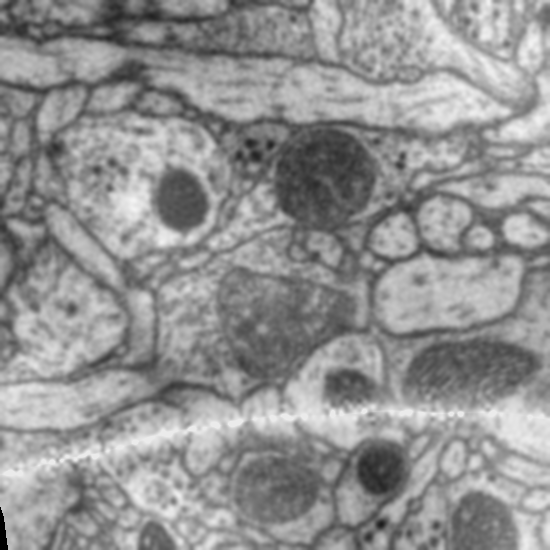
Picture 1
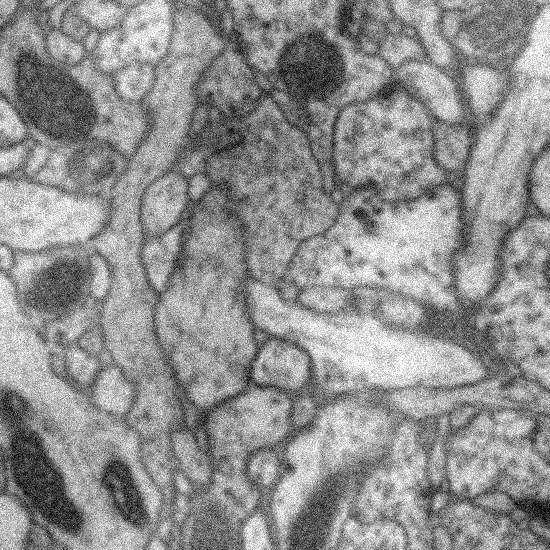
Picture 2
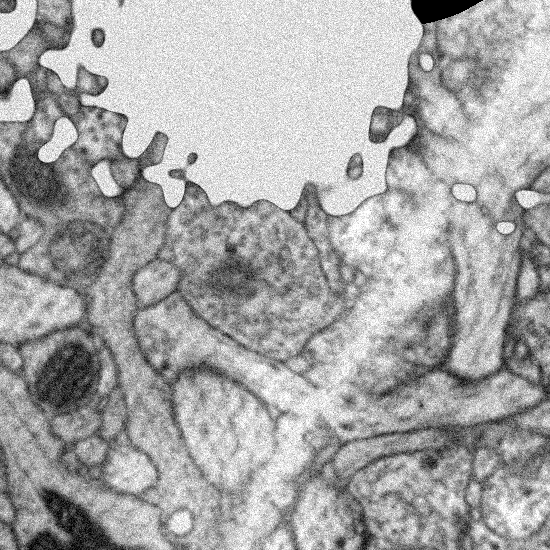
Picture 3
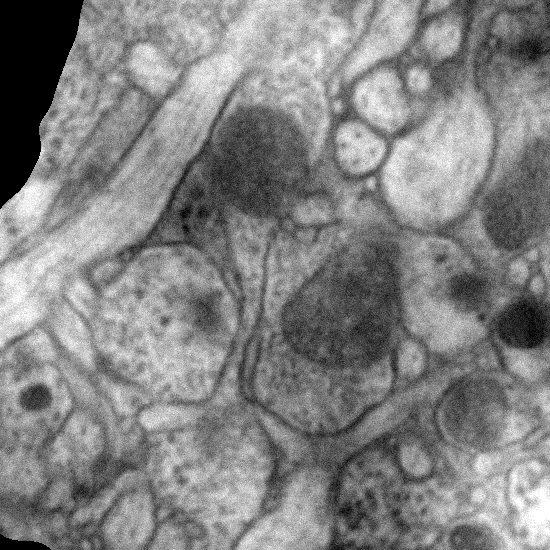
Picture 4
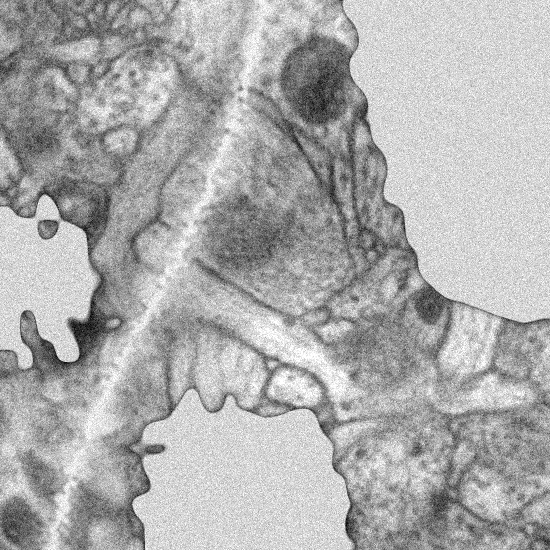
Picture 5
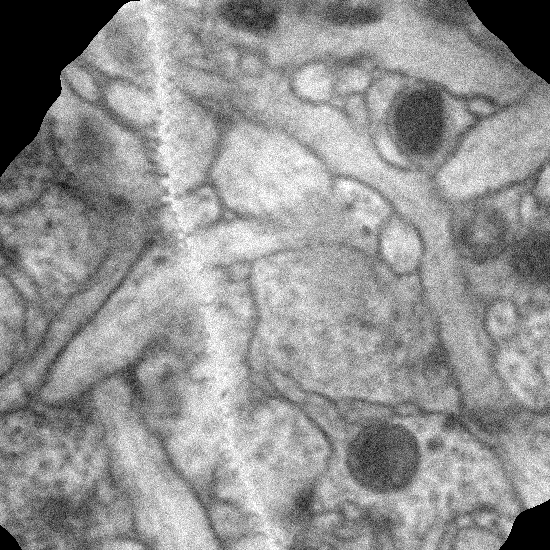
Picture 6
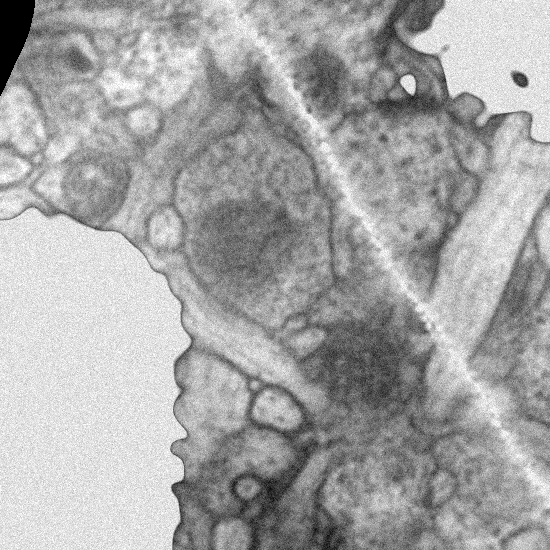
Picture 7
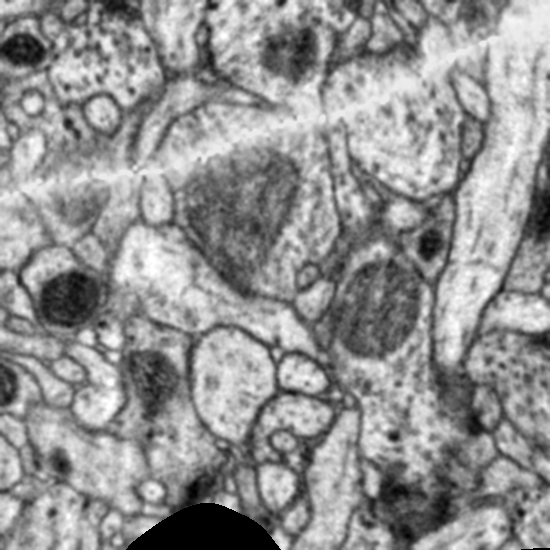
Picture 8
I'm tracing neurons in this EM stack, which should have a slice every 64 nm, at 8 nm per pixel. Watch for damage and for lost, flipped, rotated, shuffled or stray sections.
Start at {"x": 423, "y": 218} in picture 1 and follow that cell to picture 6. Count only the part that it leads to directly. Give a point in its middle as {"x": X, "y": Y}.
{"x": 128, "y": 49}

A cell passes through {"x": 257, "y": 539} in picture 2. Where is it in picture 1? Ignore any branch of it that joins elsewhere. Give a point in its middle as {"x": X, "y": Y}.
{"x": 524, "y": 229}

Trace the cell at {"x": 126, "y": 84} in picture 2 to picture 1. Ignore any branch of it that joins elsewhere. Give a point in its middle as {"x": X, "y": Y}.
{"x": 203, "y": 450}

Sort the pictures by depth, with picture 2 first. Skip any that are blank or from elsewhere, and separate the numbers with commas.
2, 6, 3, 5, 7, 8, 4, 1

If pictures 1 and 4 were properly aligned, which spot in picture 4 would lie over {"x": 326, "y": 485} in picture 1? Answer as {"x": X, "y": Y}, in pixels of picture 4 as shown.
{"x": 498, "y": 376}

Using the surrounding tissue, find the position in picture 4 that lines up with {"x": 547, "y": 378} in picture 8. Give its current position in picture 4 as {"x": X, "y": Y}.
{"x": 167, "y": 1}

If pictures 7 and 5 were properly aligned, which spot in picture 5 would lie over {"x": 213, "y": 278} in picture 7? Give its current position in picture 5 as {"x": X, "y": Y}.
{"x": 216, "y": 264}

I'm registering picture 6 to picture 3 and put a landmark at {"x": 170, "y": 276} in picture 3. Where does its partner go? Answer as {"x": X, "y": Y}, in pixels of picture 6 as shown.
{"x": 391, "y": 262}

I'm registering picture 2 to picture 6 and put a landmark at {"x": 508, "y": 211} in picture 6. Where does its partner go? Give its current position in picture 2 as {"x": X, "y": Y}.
{"x": 55, "y": 166}

